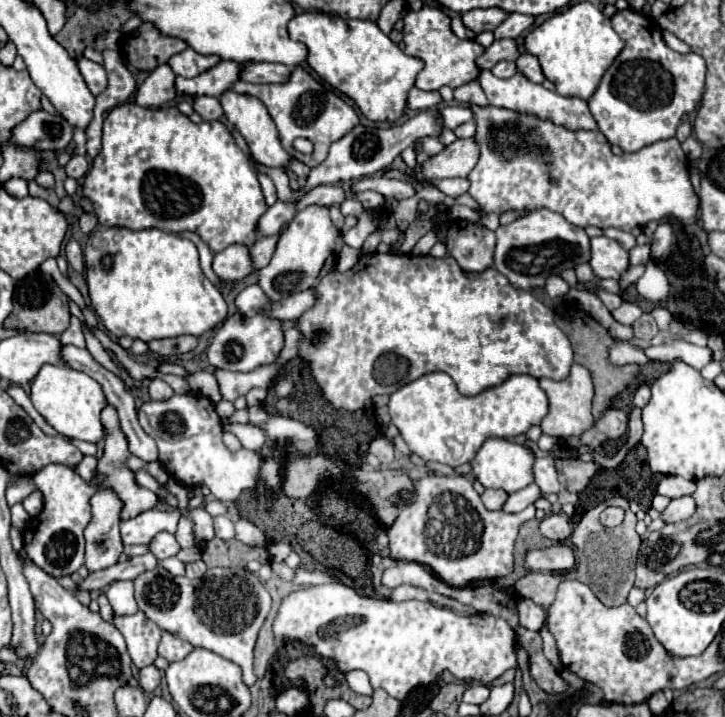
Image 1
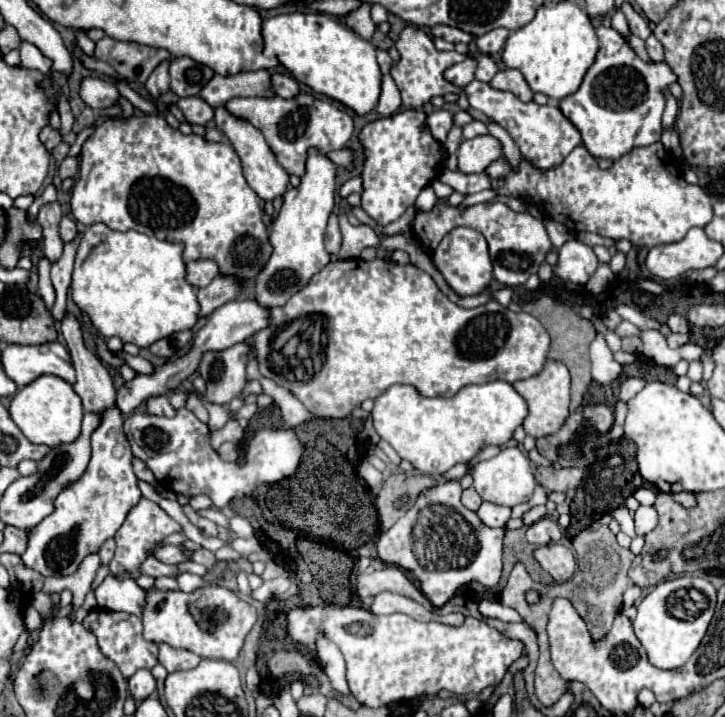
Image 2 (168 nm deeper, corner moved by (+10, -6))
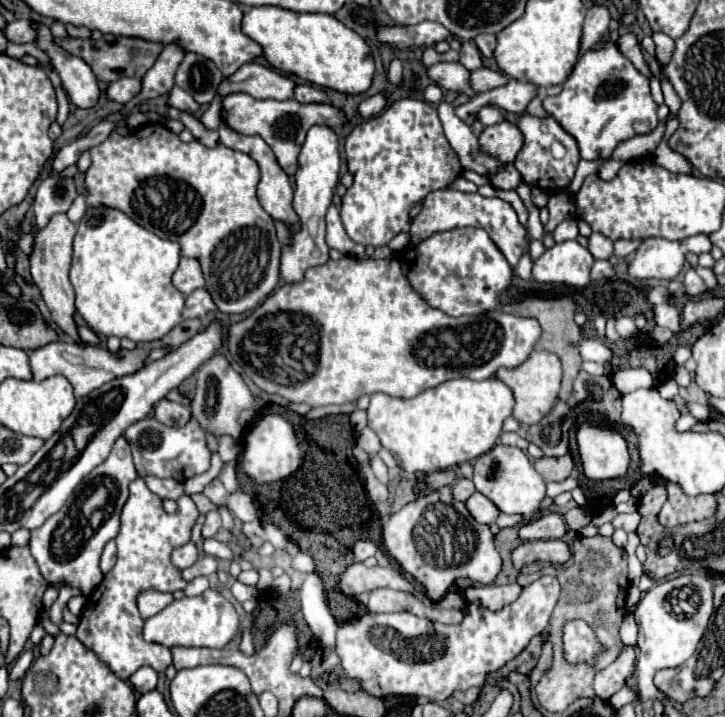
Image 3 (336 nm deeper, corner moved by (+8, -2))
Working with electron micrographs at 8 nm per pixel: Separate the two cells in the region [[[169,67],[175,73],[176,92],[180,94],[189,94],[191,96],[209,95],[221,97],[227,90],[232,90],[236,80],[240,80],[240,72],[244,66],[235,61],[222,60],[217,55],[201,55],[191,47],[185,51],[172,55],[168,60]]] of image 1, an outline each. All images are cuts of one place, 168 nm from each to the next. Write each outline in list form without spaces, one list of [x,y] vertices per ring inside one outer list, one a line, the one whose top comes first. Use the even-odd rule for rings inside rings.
[[[187,47],[185,51],[172,55],[168,60],[168,64],[175,76],[191,79],[205,71],[209,71],[209,69],[218,65],[221,60],[217,55],[201,55],[191,47]]]
[[[221,60],[218,65],[191,79],[176,76],[176,92],[191,96],[209,95],[221,97],[227,90],[232,90],[236,80],[240,80],[240,72],[244,66],[235,61]]]

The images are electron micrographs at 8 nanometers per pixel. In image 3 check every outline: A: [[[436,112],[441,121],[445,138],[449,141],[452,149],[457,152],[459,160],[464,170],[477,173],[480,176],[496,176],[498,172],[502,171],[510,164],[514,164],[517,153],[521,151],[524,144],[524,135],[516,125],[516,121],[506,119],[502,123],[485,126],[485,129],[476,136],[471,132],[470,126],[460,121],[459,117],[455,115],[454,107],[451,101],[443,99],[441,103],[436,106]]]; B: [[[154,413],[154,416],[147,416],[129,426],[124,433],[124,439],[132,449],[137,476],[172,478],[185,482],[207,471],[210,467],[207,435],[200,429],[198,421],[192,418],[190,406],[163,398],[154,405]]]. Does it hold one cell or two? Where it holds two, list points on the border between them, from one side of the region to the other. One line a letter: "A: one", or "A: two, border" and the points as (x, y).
A: two, border (478, 136), (478, 143), (481, 147), (507, 165)
B: two, border (153, 417), (168, 426), (175, 427), (181, 427), (192, 418)

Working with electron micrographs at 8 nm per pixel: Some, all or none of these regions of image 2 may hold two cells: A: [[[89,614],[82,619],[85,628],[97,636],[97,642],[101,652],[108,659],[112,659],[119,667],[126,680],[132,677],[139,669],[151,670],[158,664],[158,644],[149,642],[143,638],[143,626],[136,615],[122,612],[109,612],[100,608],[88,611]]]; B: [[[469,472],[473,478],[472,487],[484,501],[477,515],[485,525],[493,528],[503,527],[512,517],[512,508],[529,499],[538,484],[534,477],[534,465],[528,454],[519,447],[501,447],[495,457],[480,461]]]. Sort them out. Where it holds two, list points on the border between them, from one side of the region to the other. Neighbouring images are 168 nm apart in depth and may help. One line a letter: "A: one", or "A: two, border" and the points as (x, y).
A: one
B: two, border (484, 502), (492, 502), (511, 508)

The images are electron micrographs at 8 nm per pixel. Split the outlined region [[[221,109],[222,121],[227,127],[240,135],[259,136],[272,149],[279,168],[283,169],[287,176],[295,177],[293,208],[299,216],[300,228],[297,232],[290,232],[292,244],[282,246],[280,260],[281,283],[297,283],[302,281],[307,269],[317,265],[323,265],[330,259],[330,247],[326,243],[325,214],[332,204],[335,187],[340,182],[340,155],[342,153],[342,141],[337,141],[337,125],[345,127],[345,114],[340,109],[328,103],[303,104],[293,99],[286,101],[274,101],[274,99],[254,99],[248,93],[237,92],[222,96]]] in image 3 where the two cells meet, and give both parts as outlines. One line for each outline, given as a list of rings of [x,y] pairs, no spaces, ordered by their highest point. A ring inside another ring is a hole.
[[[237,92],[222,96],[222,121],[227,127],[240,135],[259,136],[272,149],[279,168],[287,176],[294,176],[298,169],[298,157],[301,146],[305,142],[306,134],[313,125],[327,125],[339,129],[337,125],[345,127],[345,114],[340,109],[328,103],[303,104],[293,99],[274,101],[274,99],[254,99],[248,93]]]
[[[313,125],[308,129],[305,142],[301,146],[298,157],[298,169],[294,173],[294,201],[293,208],[299,216],[300,228],[297,232],[290,232],[292,244],[282,246],[280,260],[280,280],[281,283],[297,283],[302,281],[307,269],[317,265],[323,265],[330,259],[330,247],[326,243],[326,222],[325,214],[328,207],[332,204],[335,187],[340,182],[340,155],[342,153],[342,141],[337,141],[337,129],[327,127],[327,125]]]

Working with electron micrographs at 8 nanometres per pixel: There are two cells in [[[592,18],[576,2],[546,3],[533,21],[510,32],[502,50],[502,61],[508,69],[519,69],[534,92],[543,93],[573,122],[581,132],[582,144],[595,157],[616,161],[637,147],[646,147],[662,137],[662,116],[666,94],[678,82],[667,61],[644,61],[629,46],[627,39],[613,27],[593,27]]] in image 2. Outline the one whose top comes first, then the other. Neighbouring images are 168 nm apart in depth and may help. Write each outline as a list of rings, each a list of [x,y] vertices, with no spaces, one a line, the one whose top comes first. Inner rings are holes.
[[[576,2],[546,3],[533,21],[510,32],[502,50],[508,69],[519,69],[534,92],[543,93],[551,102],[561,102],[579,89],[589,67],[596,61],[599,38],[587,11]]]
[[[597,27],[600,49],[581,85],[573,95],[558,102],[565,117],[581,132],[582,144],[595,157],[616,161],[637,147],[646,147],[662,137],[666,94],[678,82],[667,61],[644,61],[613,27]]]

